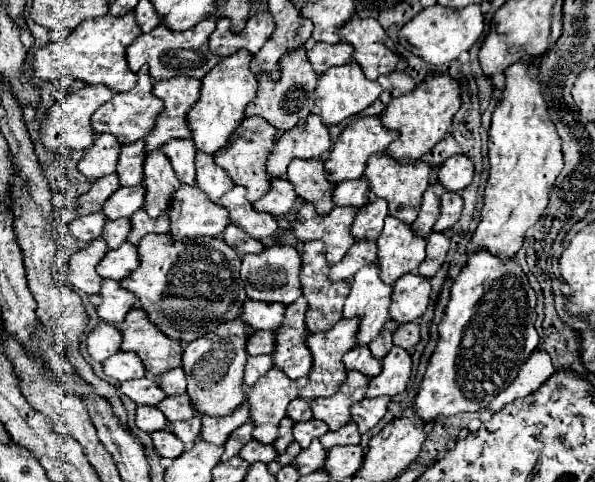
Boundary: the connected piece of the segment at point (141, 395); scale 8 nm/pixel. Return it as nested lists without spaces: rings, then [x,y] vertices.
[[[144,376],[144,378],[136,378],[136,380],[128,380],[120,384],[120,390],[134,400],[136,404],[150,404],[156,406],[160,400],[166,398],[166,392],[162,390],[162,386],[158,384],[156,376]]]

